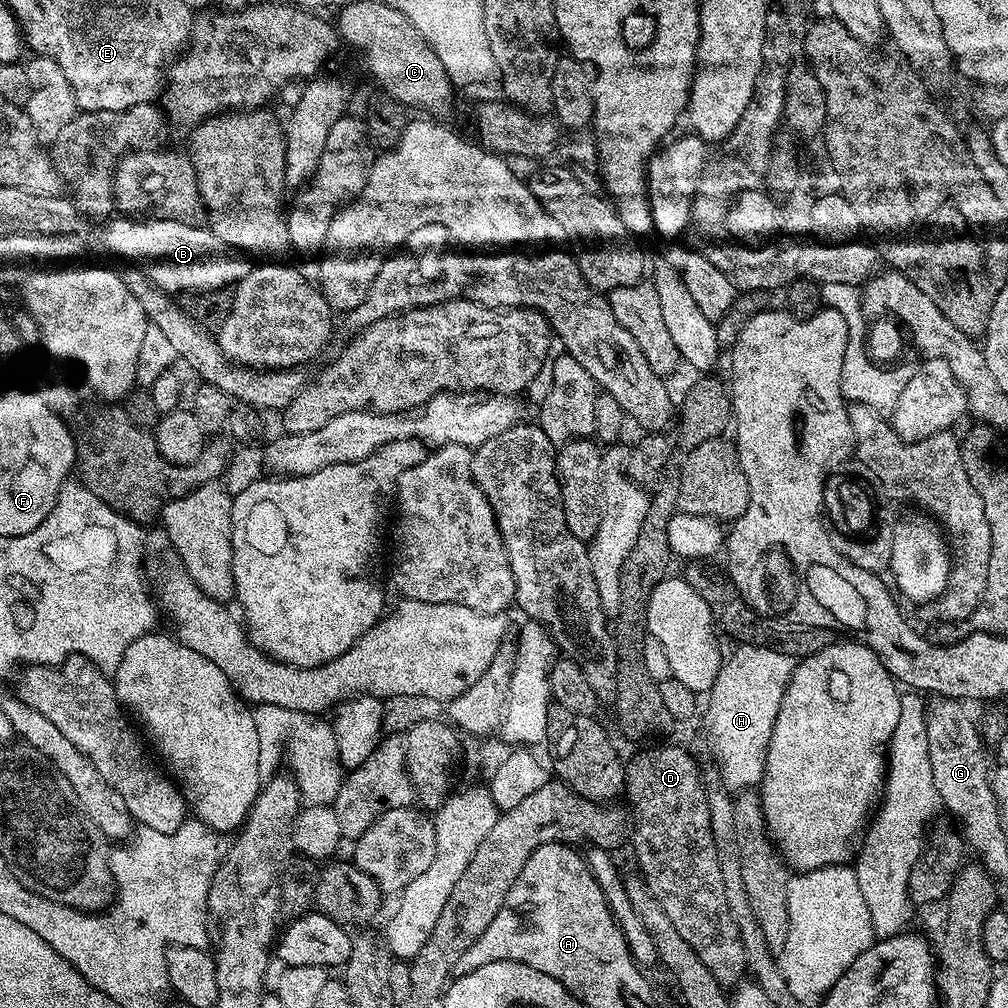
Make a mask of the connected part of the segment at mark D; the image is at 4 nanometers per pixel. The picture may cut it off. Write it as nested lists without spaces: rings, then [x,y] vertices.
[[[676,744],[648,748],[638,753],[632,761],[627,761],[624,786],[629,800],[627,803],[634,809],[634,831],[630,836],[630,845],[636,851],[636,860],[640,863],[639,875],[650,894],[658,898],[658,906],[666,910],[666,918],[670,918],[678,934],[690,942],[694,954],[702,958],[706,970],[710,970],[710,974],[714,974],[721,984],[732,986],[745,975],[748,959],[742,944],[742,934],[726,902],[726,886],[722,880],[722,866],[718,860],[708,809],[708,792],[700,782],[699,772],[695,758]]]

